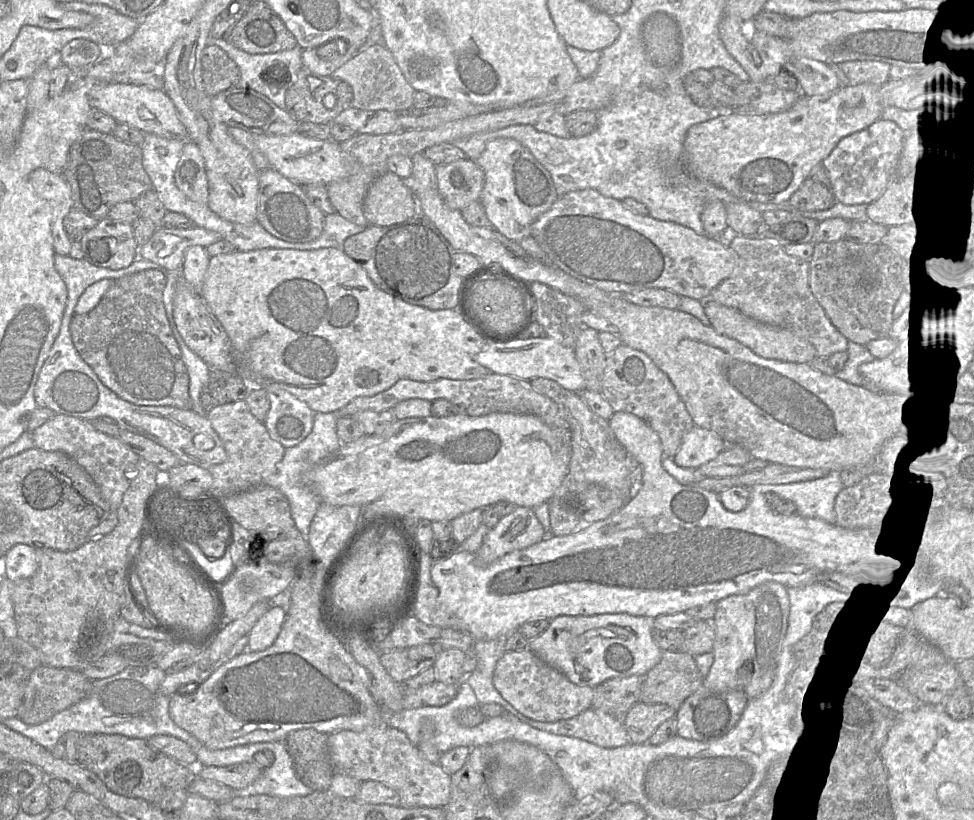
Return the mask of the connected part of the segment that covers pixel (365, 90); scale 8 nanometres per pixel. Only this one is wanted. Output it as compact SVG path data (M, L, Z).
M382 42L364 48L336 69L331 76L351 85L353 89L352 107L397 112L413 107L416 90L406 80L392 52Z

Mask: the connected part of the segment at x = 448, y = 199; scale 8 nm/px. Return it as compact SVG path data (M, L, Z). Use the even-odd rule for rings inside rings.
M465 157L447 164L436 165L436 177L438 191L449 208L461 210L469 203L479 201L485 175L475 160Z

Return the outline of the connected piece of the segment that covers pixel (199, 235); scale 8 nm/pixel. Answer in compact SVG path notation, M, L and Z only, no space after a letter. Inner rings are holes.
M196 226L189 229L158 227L148 242L140 246L139 258L155 262L171 272L180 272L189 247L200 245L206 248L221 239L219 233Z

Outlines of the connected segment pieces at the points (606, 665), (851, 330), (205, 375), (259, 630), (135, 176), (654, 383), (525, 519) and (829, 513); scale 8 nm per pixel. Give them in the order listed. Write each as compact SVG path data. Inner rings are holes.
M627 613L560 615L551 619L541 634L529 641L528 648L579 686L596 687L612 678L645 676L662 655L652 637L652 619Z
M847 238L814 244L809 285L814 297L837 330L851 343L867 343L889 337L894 305L901 292L904 259L890 247L860 244Z
M174 331L174 333L189 376L189 395L192 400L192 411L201 416L207 416L201 406L200 396L208 384L210 367L187 347L178 331Z
M271 605L251 629L247 650L260 652L269 648L277 639L285 618L286 613L279 605Z
M90 128L72 144L63 175L71 187L73 206L98 221L108 217L110 208L115 204L135 201L145 191L153 189L143 167L141 146L121 141L113 133Z
M620 345L607 355L600 393L614 412L624 411L644 420L659 435L663 458L674 457L684 436L695 426L669 377L642 351Z
M516 506L512 513L500 518L498 524L489 530L482 546L475 553L476 560L480 565L489 565L510 552L527 548L541 541L544 534L543 526L537 519L533 509Z
M829 472L828 475L825 475L824 477L801 482L786 484L752 484L750 486L736 483L732 487L735 486L747 487L749 489L754 488L764 494L775 493L780 497L792 501L796 505L797 514L804 517L818 518L830 524L836 523L835 500L838 493L844 487L840 472Z

